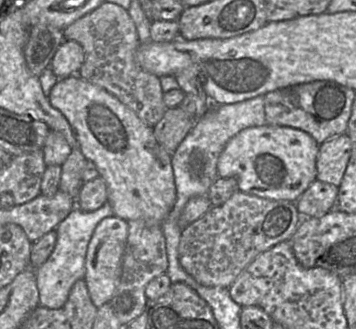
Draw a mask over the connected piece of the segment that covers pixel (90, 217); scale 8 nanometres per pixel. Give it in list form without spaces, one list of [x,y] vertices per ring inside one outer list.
[[[108,202],[92,212],[84,212],[76,206],[58,224],[55,228],[57,239],[54,250],[48,259],[34,271],[39,292],[39,306],[58,309],[66,303],[75,282],[85,277],[86,252],[94,229],[102,219],[113,215],[112,207]]]

